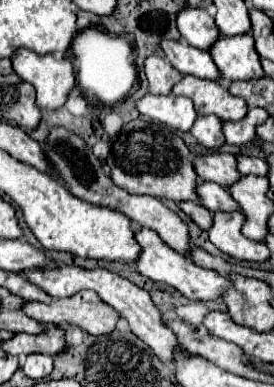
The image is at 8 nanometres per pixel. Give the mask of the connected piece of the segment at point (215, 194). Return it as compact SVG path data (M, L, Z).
M198 183L196 193L200 197L200 205L204 205L208 211L240 211L238 203L234 203L234 199L230 197L230 193L220 187L218 183Z

